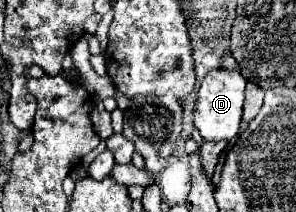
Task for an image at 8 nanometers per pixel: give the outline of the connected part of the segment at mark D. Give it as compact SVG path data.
M216 68L206 74L198 90L196 110L194 110L194 126L200 130L200 136L204 140L230 140L236 136L242 116L244 88L246 88L246 80L240 74L240 70Z

